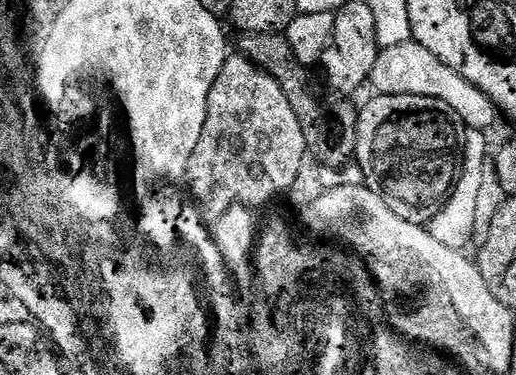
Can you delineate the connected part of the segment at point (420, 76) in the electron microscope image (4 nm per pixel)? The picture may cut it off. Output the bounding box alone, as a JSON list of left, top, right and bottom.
[369,40,500,131]

